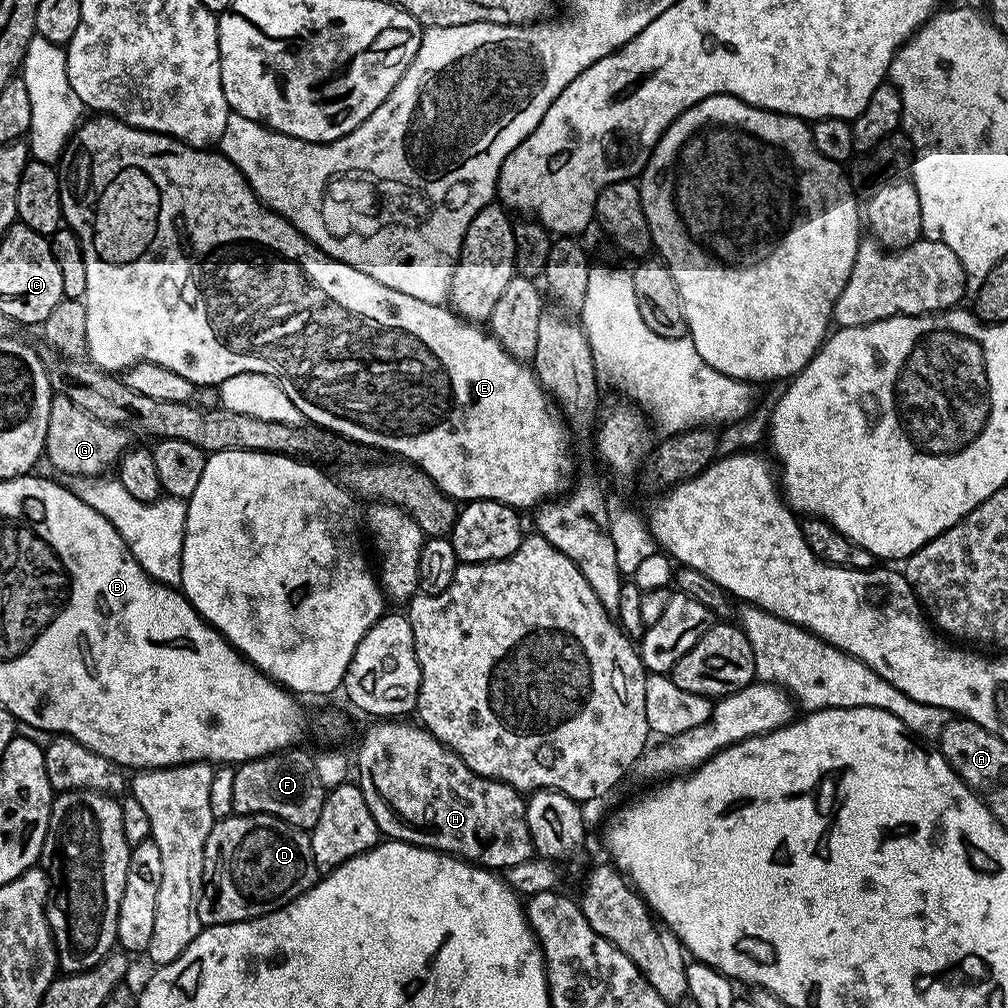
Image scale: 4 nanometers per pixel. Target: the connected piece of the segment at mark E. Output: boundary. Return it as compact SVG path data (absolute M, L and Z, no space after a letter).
M96 114L91 118L93 120L85 119L69 139L62 157L63 163L68 163L68 173L63 173L60 190L63 223L79 238L86 262L83 302L89 361L102 371L115 374L123 373L125 368L140 360L154 362L166 366L166 370L174 370L174 374L186 378L194 386L219 386L226 378L234 378L234 374L262 374L276 381L286 398L290 398L293 409L299 415L301 412L309 425L327 428L357 445L369 444L372 448L381 448L384 451L381 453L418 465L457 502L501 500L517 510L532 510L565 491L568 475L572 472L572 456L568 453L569 425L559 407L554 406L548 393L541 388L531 367L506 354L491 332L479 323L463 320L451 307L410 298L410 294L402 294L402 290L390 290L390 286L382 286L378 278L370 278L370 274L362 274L362 270L326 255L317 244L307 240L291 220L272 211L252 191L240 168L219 151L191 148L173 136L132 128L114 116Z

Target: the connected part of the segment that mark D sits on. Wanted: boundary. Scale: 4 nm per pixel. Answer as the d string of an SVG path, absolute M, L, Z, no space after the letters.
M270 814L230 815L213 823L204 851L204 889L198 902L201 925L246 922L286 906L316 885L318 869L312 853L312 837L303 828L282 822Z

